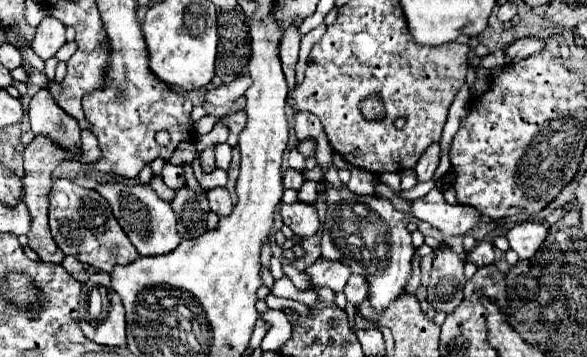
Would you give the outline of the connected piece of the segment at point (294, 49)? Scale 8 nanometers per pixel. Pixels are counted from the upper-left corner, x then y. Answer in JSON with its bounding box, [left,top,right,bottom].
[280,23,300,89]

